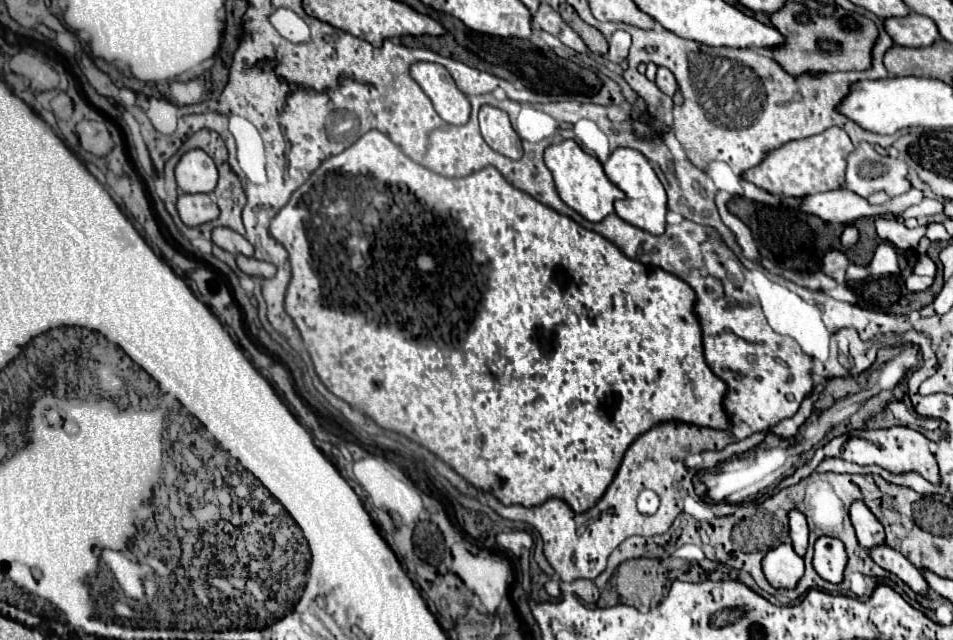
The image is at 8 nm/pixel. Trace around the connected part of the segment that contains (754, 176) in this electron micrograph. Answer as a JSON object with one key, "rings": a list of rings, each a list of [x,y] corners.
{"rings":[[[831,126],[821,134],[791,140],[771,152],[761,160],[761,164],[743,172],[747,182],[753,182],[757,188],[763,188],[771,194],[779,196],[807,196],[809,192],[829,190],[843,186],[845,174],[845,156],[853,150],[853,142],[849,140],[847,132],[839,126]]]}

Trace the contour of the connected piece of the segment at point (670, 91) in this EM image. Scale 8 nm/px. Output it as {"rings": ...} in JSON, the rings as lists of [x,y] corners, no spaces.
{"rings":[[[659,68],[659,70],[657,70],[655,84],[657,84],[657,88],[659,88],[661,92],[665,92],[667,96],[673,96],[673,94],[677,92],[677,80],[675,80],[673,72],[667,70],[667,68]]]}

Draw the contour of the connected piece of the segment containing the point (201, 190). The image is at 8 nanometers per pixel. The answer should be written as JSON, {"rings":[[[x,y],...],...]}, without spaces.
{"rings":[[[191,150],[175,166],[175,178],[185,194],[209,194],[217,186],[217,168],[203,150]]]}

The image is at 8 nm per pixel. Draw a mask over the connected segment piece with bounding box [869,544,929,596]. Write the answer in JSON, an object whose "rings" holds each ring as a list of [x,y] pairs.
{"rings":[[[887,544],[875,546],[869,554],[875,560],[875,564],[879,564],[883,570],[899,576],[915,594],[927,596],[927,592],[929,592],[927,580],[923,580],[921,570],[917,570],[903,554],[899,554],[897,550],[889,548]]]}

